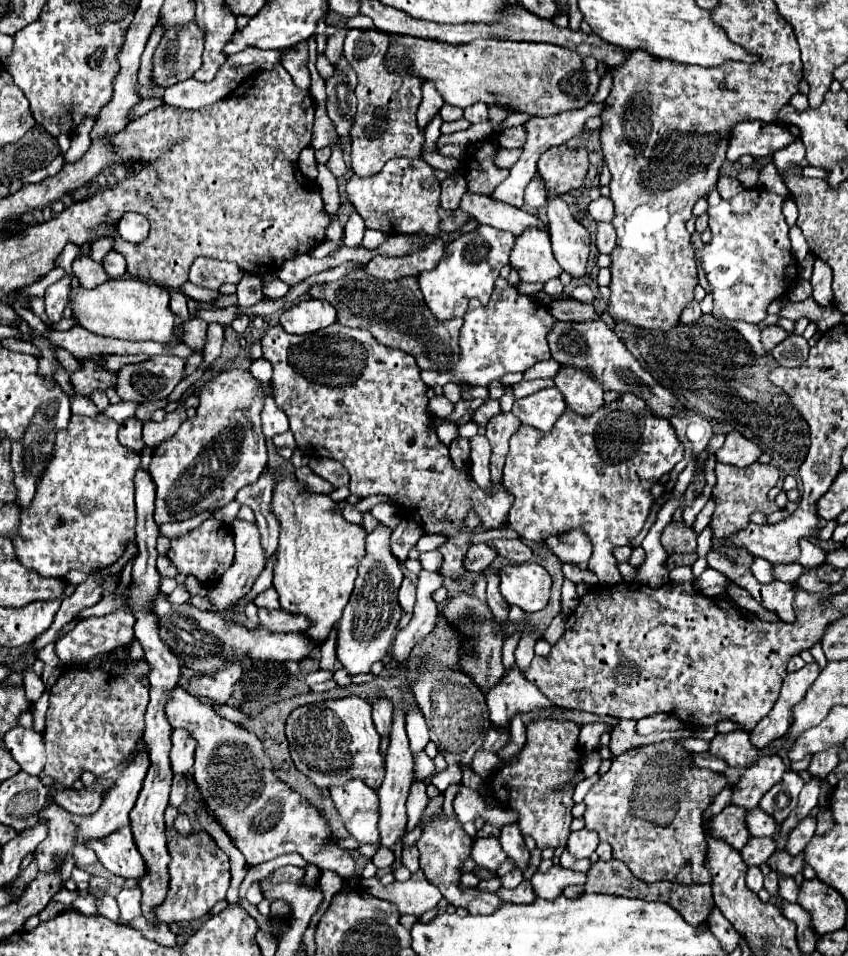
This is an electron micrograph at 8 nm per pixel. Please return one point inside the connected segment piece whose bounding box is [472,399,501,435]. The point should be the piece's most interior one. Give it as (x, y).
(484, 413)

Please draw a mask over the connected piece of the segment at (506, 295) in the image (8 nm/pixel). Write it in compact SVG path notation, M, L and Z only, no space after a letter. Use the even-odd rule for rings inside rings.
M497 279L491 299L487 305L481 305L479 299L469 303L465 313L465 323L461 327L461 359L451 371L422 370L421 379L429 387L447 383L469 383L469 385L483 385L487 387L493 379L503 377L505 373L517 373L533 367L537 361L549 359L547 351L547 331L555 325L551 313L543 303L521 295L513 285L505 279Z

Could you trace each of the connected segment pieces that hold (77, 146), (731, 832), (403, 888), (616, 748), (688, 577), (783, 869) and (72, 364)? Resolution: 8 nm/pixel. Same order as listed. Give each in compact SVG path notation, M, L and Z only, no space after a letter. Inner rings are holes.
M85 119L85 121L79 125L79 129L75 131L75 137L73 137L73 141L71 141L71 147L69 147L69 151L65 153L65 163L81 157L81 155L89 149L89 145L91 145L89 133L91 133L91 127L93 127L93 125L95 125L93 119Z
M727 805L719 815L715 815L709 823L707 823L707 831L713 839L723 839L727 841L733 849L743 849L743 845L747 843L749 835L747 835L747 827L743 827L743 811L741 807L735 805Z
M423 871L413 873L411 879L405 883L393 881L391 885L383 887L377 877L371 877L371 879L363 879L361 885L367 889L367 893L397 905L401 915L421 917L425 911L433 909L441 901L439 889L427 881Z
M623 719L619 721L619 725L611 731L611 757L621 755L627 749L645 745L645 743L653 743L653 741L661 741L663 735L649 735L649 737L641 737L635 733L635 721L633 719Z
M675 567L675 569L669 573L669 579L671 579L671 581L677 581L677 583L683 583L683 581L693 581L691 567Z
M775 851L775 855L771 855L771 859L767 861L767 865L771 867L771 871L775 871L779 875L793 877L793 875L801 873L801 869L805 865L805 859L803 859L801 853L797 857L791 857L785 851Z
M57 349L57 351L55 351L55 359L61 363L61 367L63 367L67 373L73 373L75 367L79 367L77 359L75 359L67 349Z

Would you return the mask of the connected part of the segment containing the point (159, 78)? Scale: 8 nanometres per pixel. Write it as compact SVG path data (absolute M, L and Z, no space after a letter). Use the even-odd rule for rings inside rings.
M191 21L179 27L167 27L153 53L153 81L167 89L175 83L193 77L201 67L203 31Z

